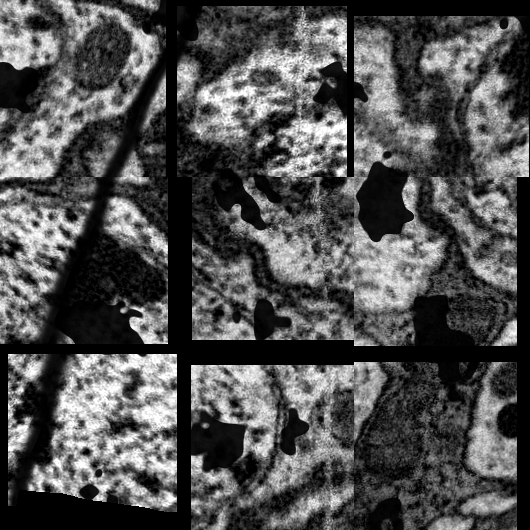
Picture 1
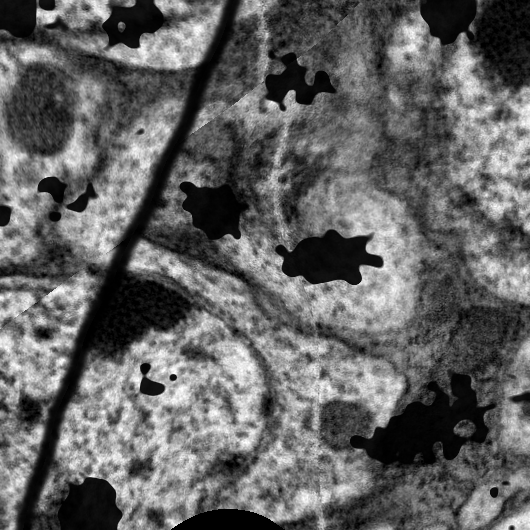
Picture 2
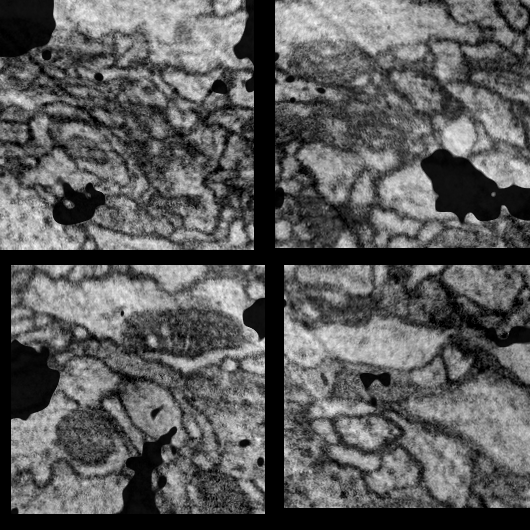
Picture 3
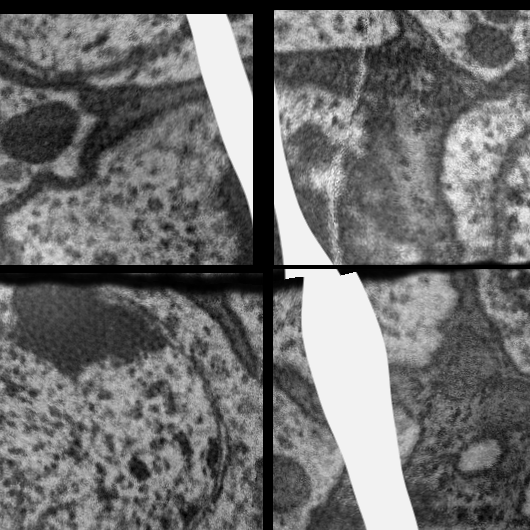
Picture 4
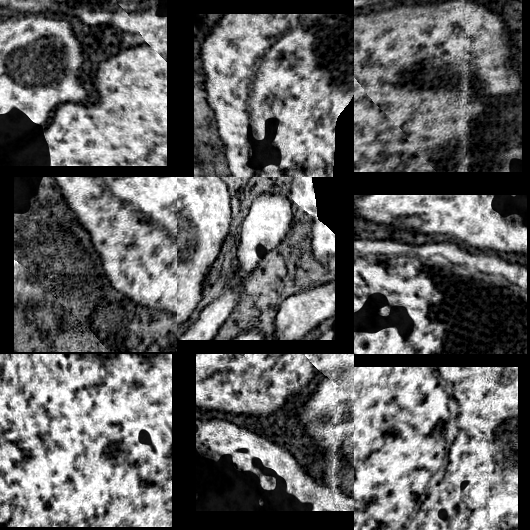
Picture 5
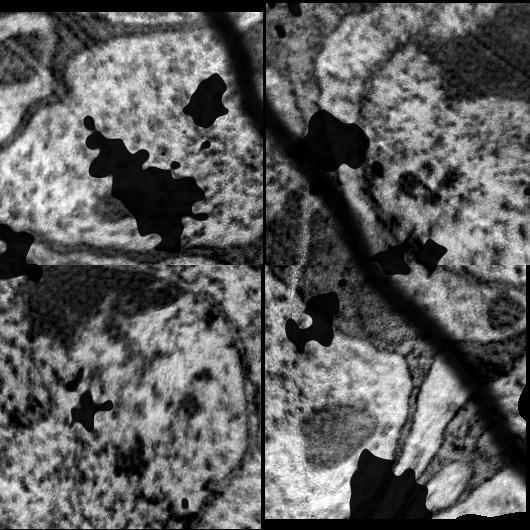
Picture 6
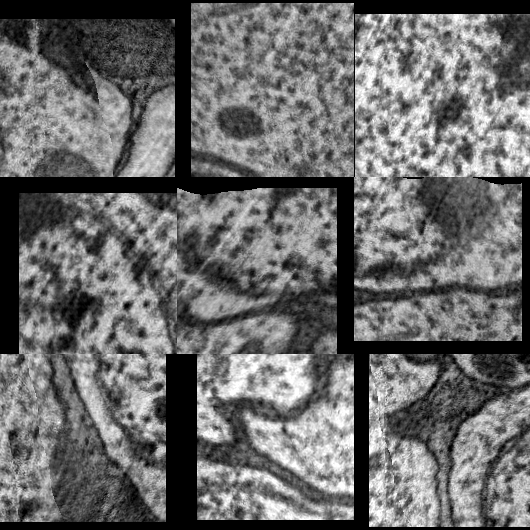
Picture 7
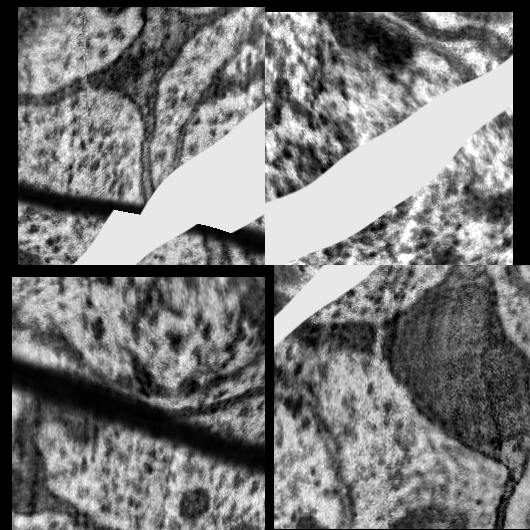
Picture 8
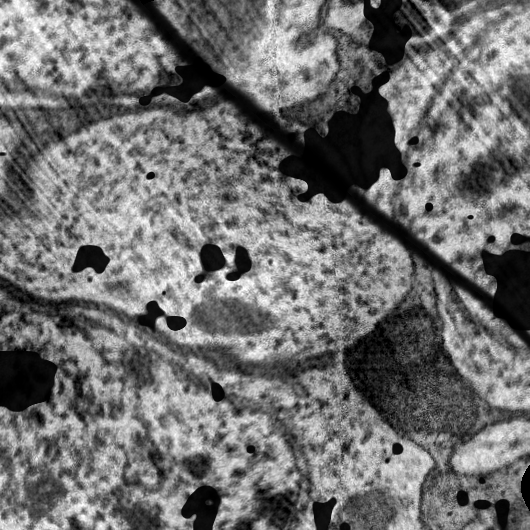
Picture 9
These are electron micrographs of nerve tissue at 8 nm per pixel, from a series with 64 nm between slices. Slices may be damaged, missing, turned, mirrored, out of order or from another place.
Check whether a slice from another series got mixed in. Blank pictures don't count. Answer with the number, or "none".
3

